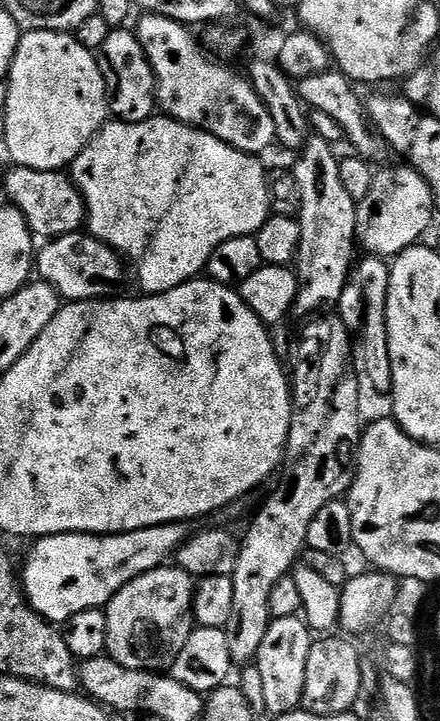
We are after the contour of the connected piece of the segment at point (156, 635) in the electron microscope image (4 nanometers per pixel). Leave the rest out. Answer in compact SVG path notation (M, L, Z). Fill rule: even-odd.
M175 566L156 568L153 572L142 574L138 578L134 578L134 582L122 586L122 590L118 590L118 594L114 594L114 598L102 612L104 617L104 646L107 659L115 667L122 668L127 672L159 673L163 669L160 667L163 664L165 667L169 663L168 643L175 638L176 627L183 622L184 616L186 620L189 615L193 591L194 588L189 577L185 576Z

